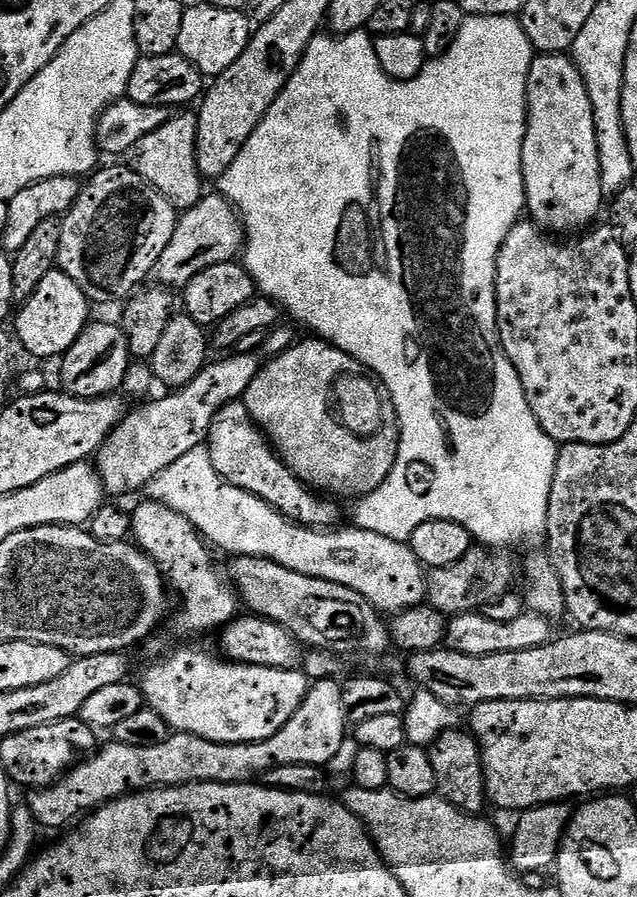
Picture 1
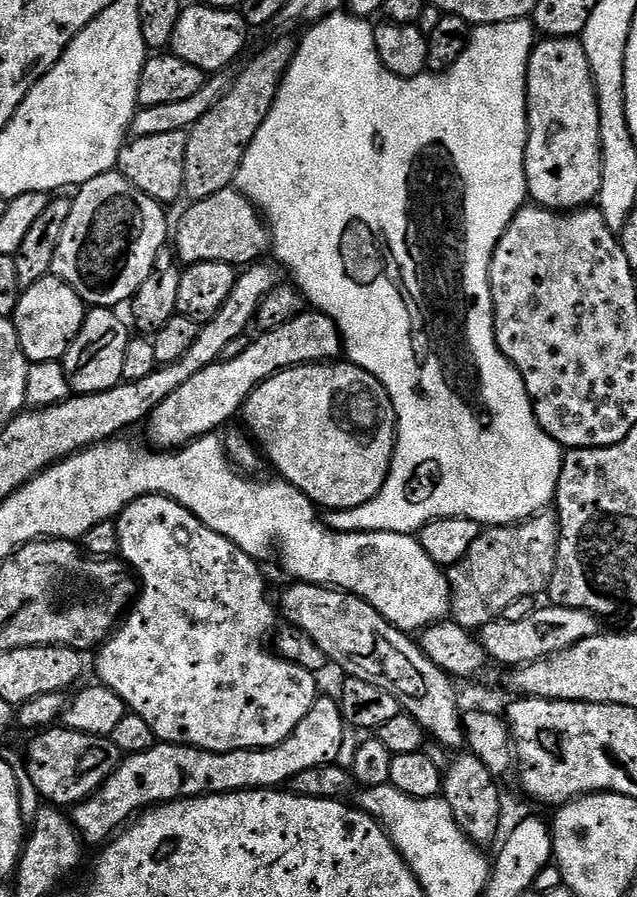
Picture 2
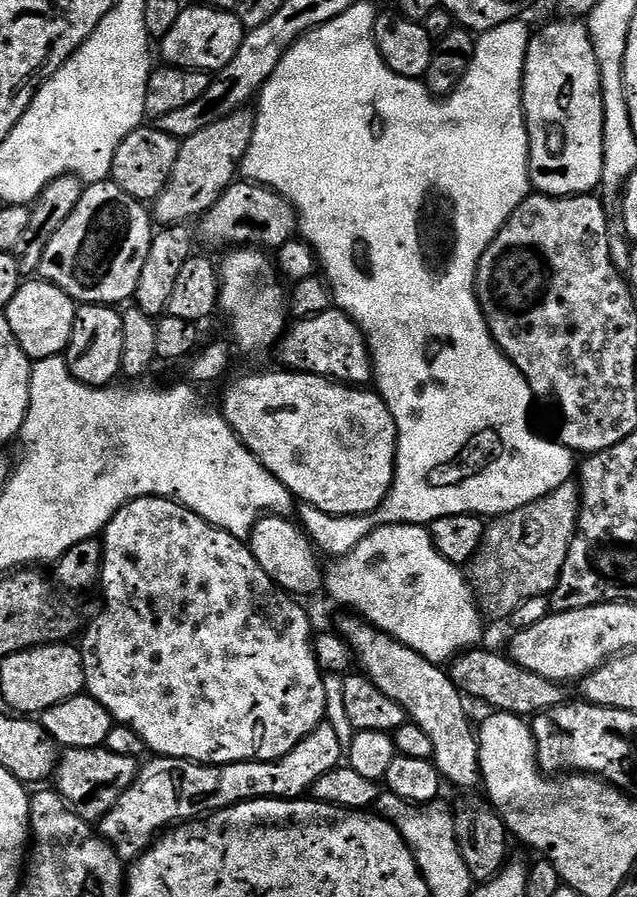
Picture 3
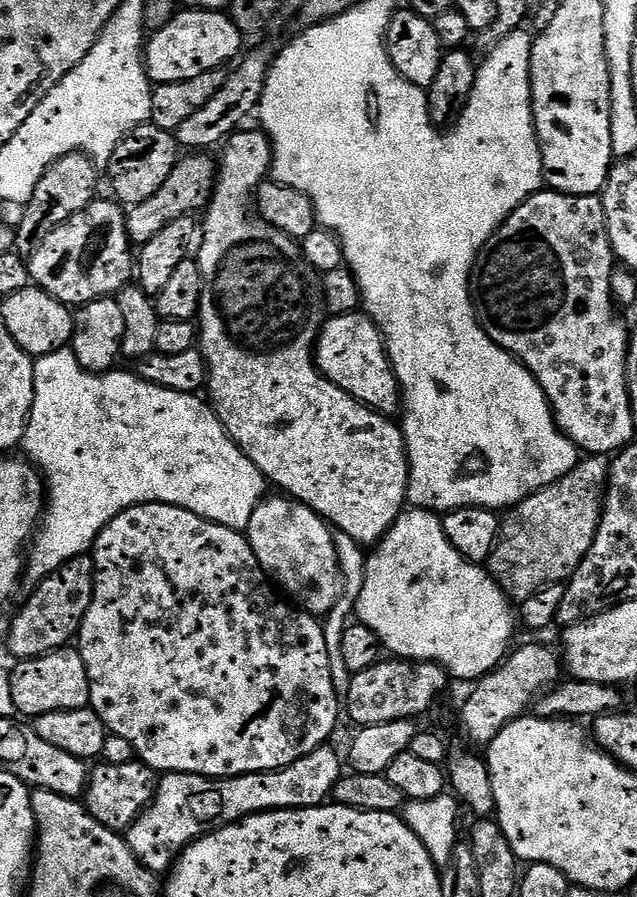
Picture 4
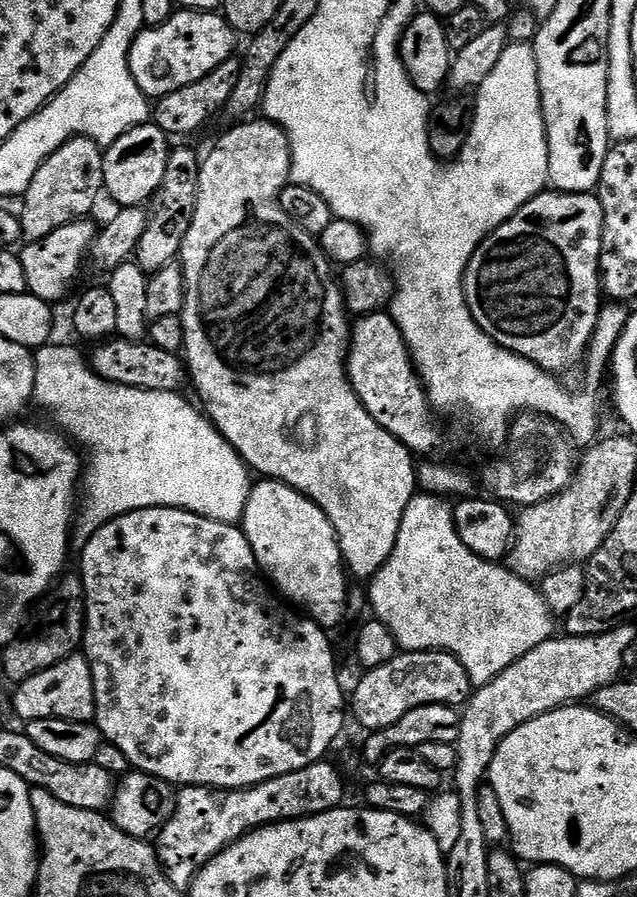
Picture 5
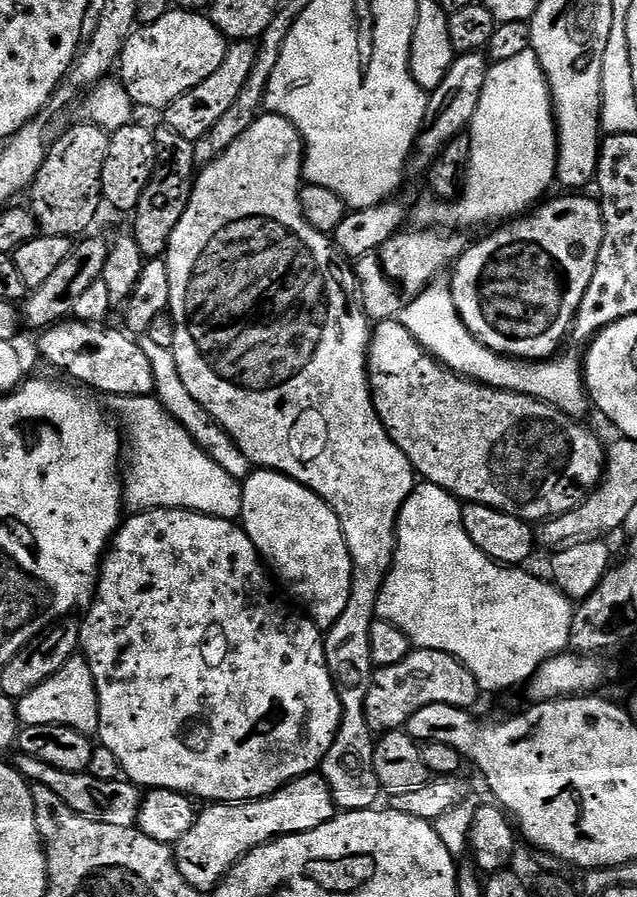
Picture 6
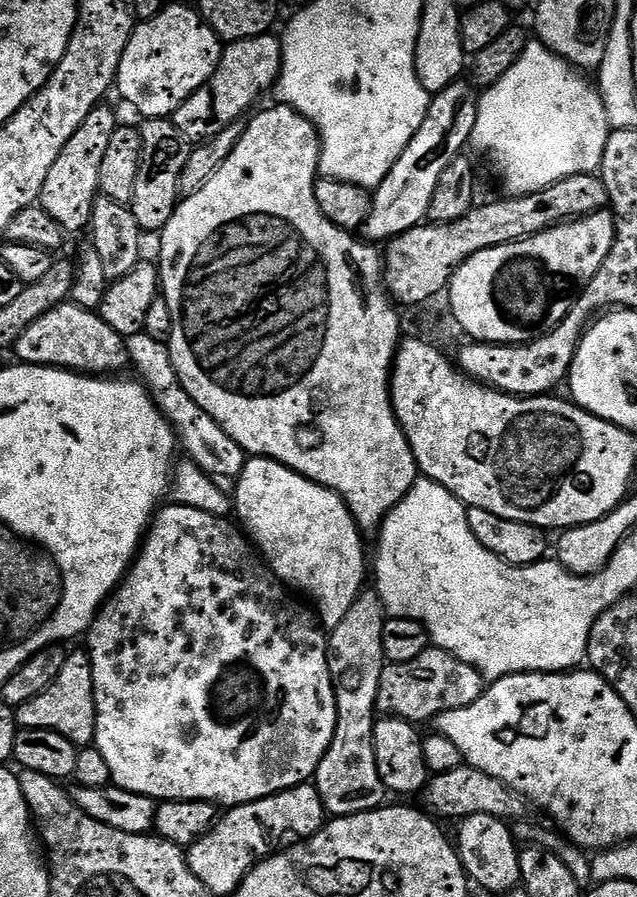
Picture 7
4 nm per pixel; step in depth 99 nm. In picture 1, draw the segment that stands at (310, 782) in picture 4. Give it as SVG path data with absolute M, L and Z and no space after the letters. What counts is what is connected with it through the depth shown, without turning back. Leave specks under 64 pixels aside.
M318 680L309 687L302 706L269 740L253 744L215 744L206 738L191 736L185 732L169 735L162 746L122 746L115 742L101 747L91 756L72 765L50 788L36 790L27 797L27 804L37 825L44 828L64 828L83 821L85 817L121 796L134 792L147 792L153 788L179 788L182 784L246 784L263 778L270 770L280 766L326 766L341 749L346 737L346 721L342 710L342 687L336 680Z

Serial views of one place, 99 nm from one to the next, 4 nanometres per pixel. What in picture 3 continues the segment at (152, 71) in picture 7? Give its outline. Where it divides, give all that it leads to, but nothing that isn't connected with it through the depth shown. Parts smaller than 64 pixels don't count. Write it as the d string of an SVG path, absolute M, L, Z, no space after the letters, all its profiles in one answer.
M185 7L178 14L170 34L159 41L160 52L164 55L163 63L173 68L193 68L199 72L215 74L225 68L238 54L244 41L245 27L231 11L219 8Z

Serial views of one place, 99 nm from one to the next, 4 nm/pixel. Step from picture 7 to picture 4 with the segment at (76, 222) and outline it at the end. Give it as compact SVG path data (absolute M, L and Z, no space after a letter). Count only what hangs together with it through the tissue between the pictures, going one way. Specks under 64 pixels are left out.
M71 152L58 158L48 167L46 174L38 178L38 186L34 186L34 194L28 203L23 205L20 224L15 225L15 251L27 258L42 246L46 234L50 234L58 226L62 226L73 216L83 210L92 200L97 199L96 172L98 165L82 152Z

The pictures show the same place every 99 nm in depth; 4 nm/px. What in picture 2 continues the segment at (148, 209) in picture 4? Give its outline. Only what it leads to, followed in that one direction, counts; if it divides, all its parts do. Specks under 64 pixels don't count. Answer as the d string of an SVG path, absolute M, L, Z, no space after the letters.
M276 40L268 44L244 69L240 77L231 81L228 93L210 110L210 114L202 114L198 122L188 132L186 146L186 174L184 175L184 196L195 202L202 198L210 198L210 194L218 194L218 190L233 187L240 169L242 158L262 122L266 122L266 114L270 114L274 98L284 80L284 71L296 53L297 41Z

